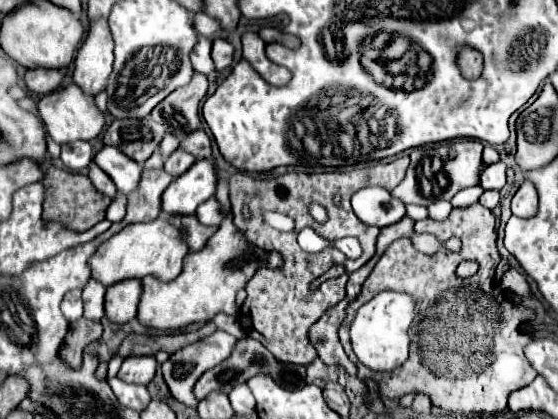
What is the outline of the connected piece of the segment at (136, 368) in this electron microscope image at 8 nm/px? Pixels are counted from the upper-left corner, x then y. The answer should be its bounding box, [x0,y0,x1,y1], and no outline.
[118,355,158,385]

